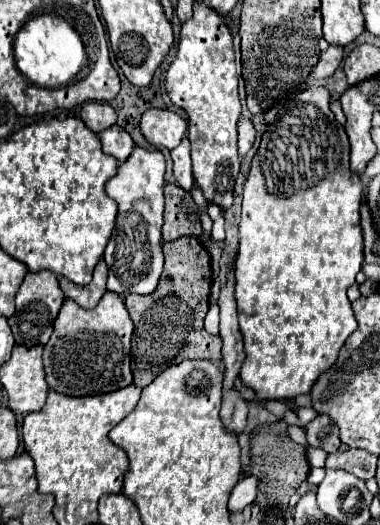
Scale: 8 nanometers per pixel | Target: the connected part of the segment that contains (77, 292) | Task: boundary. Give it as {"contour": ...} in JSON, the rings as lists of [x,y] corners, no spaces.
{"contour":[[[100,259],[96,269],[94,269],[94,277],[88,285],[80,287],[80,285],[74,285],[72,281],[60,277],[58,283],[60,283],[60,289],[64,291],[64,295],[72,301],[76,301],[82,309],[94,309],[98,305],[98,301],[102,299],[102,295],[106,293],[106,275],[108,275],[108,269],[106,269],[106,263]]]}

